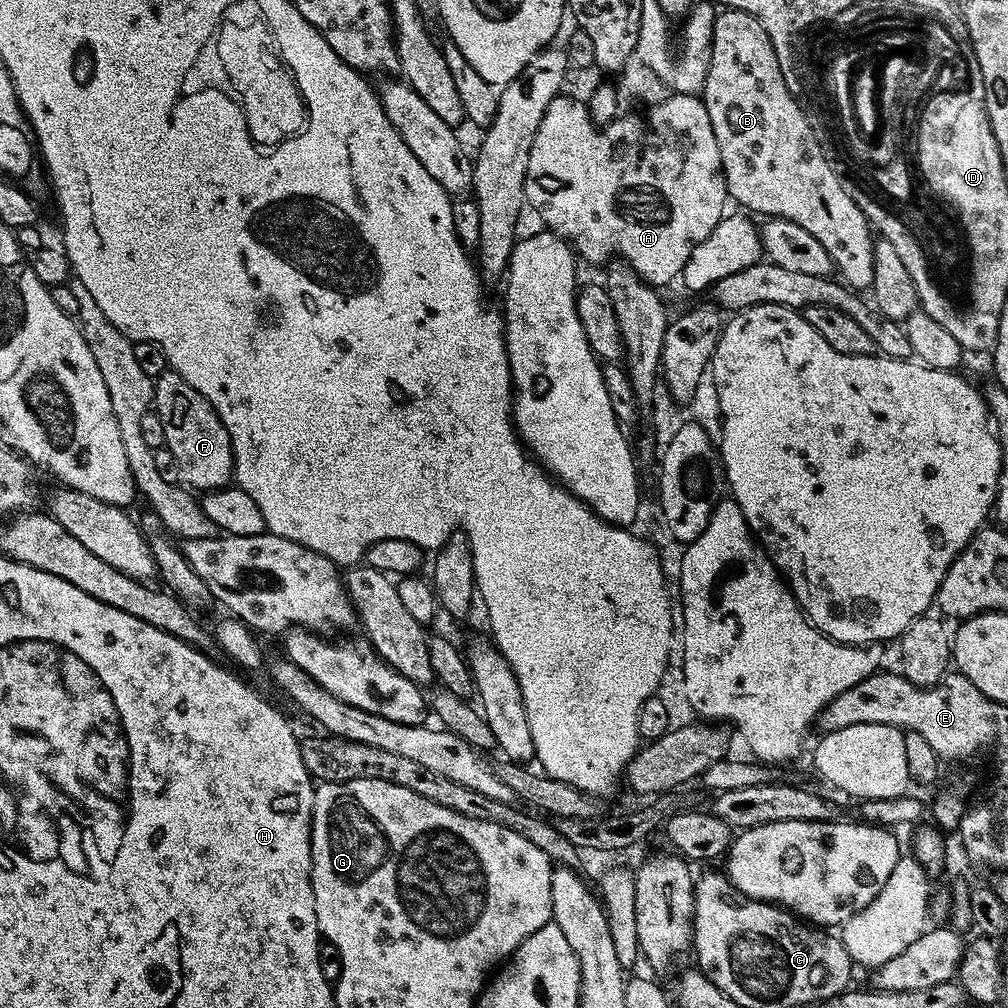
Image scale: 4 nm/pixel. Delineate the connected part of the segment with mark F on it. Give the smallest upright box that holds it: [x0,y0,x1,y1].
[154,372,234,490]

